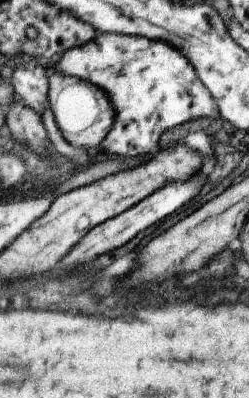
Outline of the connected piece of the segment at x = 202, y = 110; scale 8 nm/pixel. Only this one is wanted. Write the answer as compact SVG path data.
M97 33L90 42L62 54L56 72L92 82L106 90L114 104L114 124L97 152L135 158L158 150L160 136L170 128L198 118L216 119L214 100L200 81L192 62L164 40L144 36Z

